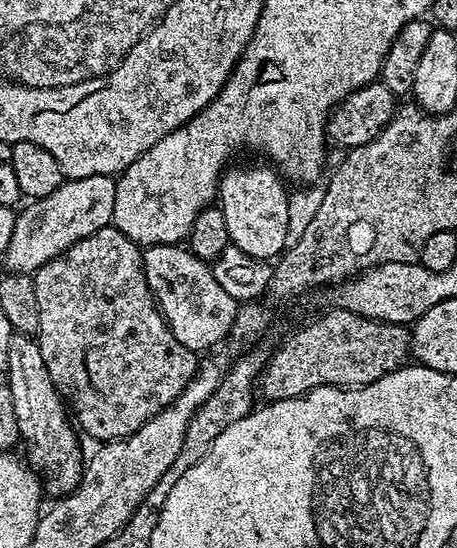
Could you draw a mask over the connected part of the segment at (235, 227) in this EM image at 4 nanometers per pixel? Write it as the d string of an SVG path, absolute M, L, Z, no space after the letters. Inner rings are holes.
M270 164L262 165L266 166L227 169L218 185L217 201L228 228L229 245L240 248L240 252L248 252L253 258L274 260L286 249L291 237L290 198L286 195L287 183L277 169Z

